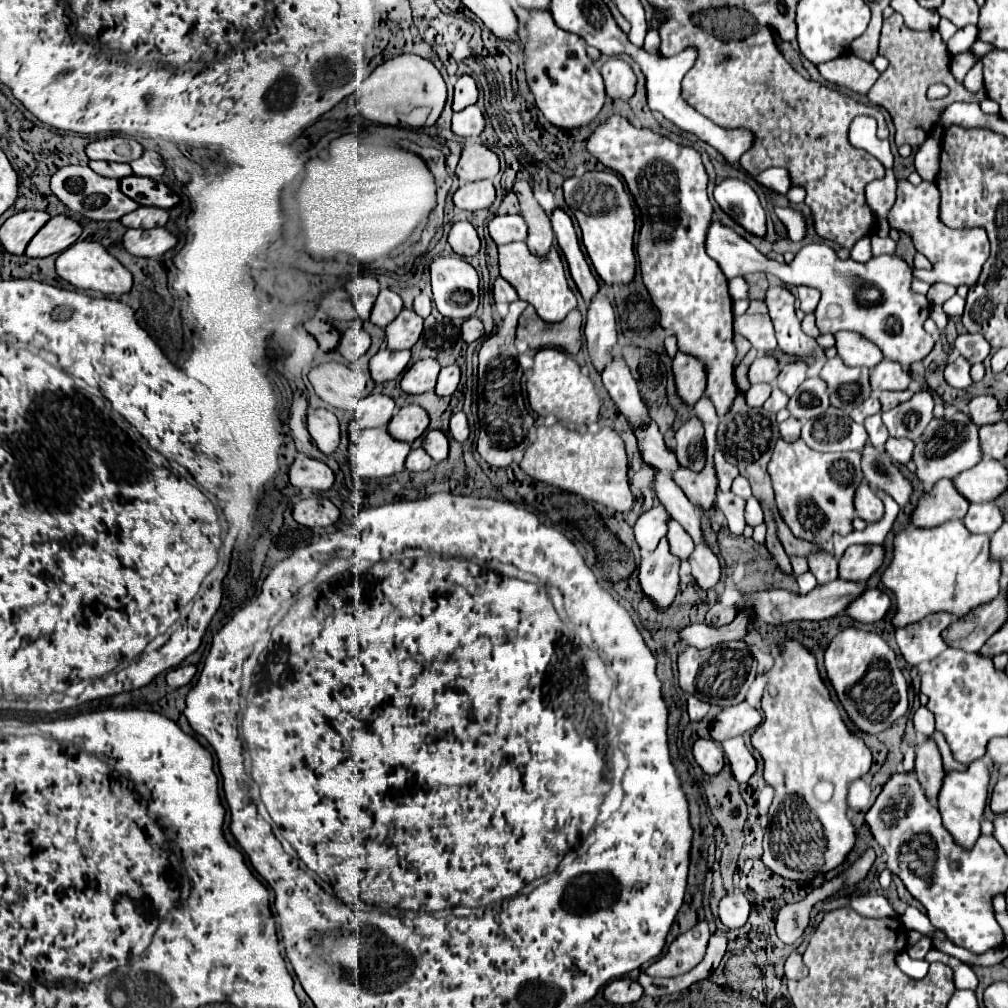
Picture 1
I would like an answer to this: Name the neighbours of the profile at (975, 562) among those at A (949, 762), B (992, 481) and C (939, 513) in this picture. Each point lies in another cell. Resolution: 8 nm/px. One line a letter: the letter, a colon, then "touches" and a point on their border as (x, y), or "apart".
A: apart
B: apart
C: touches (940, 524)

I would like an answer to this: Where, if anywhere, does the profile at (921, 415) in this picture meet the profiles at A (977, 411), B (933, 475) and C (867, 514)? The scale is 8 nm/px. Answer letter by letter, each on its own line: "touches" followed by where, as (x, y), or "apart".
A: apart
B: touches (924, 429)
C: apart

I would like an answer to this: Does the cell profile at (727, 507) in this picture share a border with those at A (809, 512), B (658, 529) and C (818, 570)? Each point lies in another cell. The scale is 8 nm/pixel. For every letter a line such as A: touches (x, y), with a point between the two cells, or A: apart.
A: apart
B: apart
C: apart

